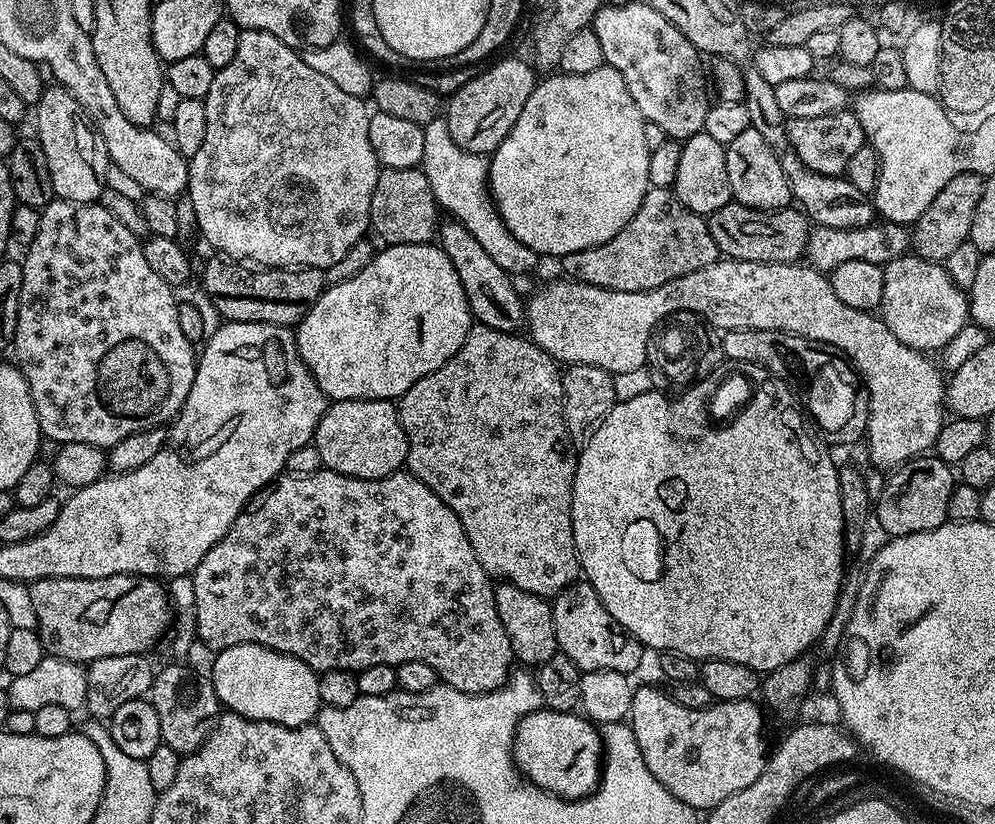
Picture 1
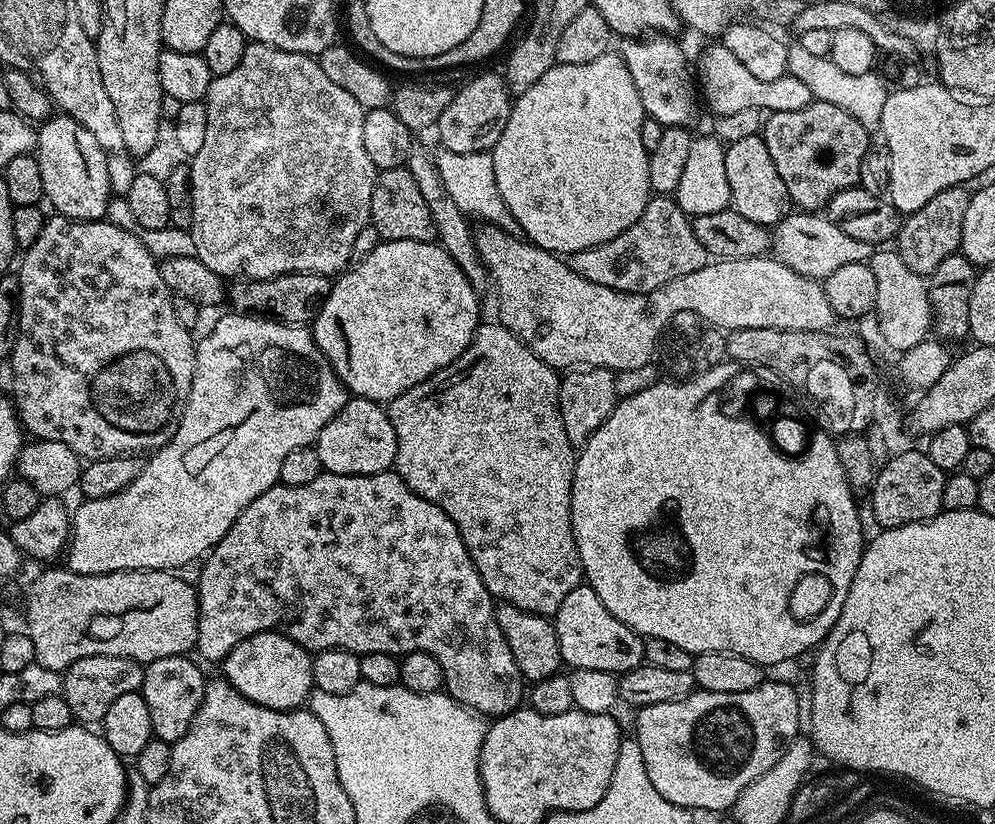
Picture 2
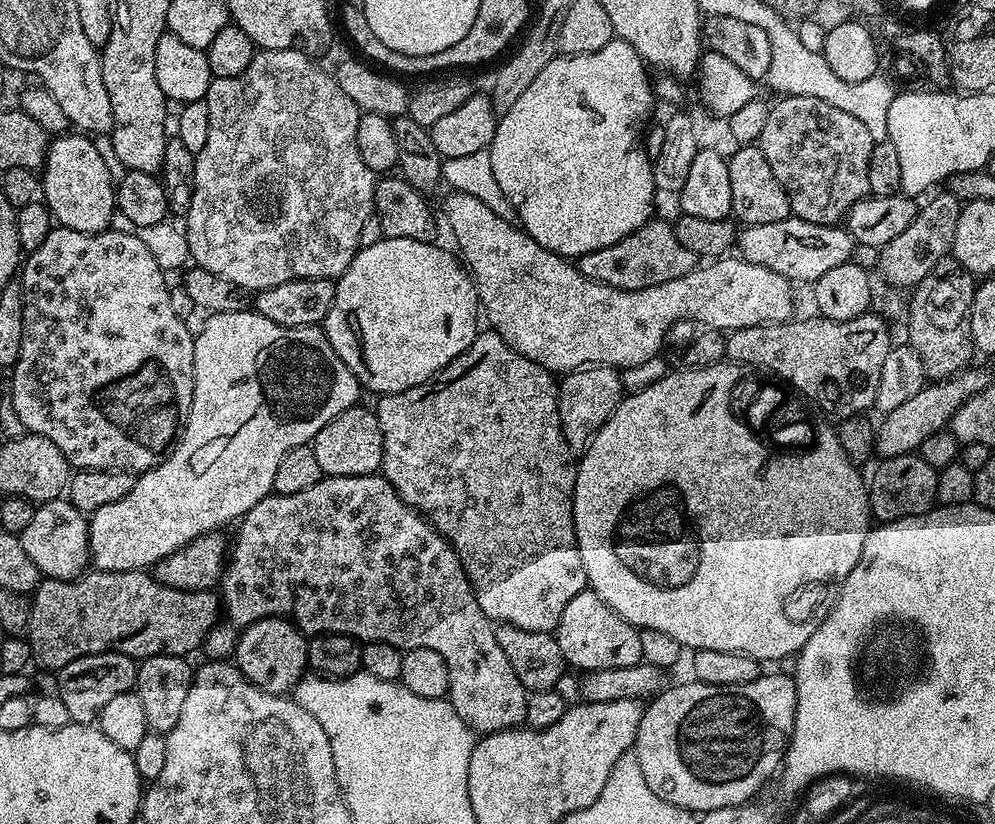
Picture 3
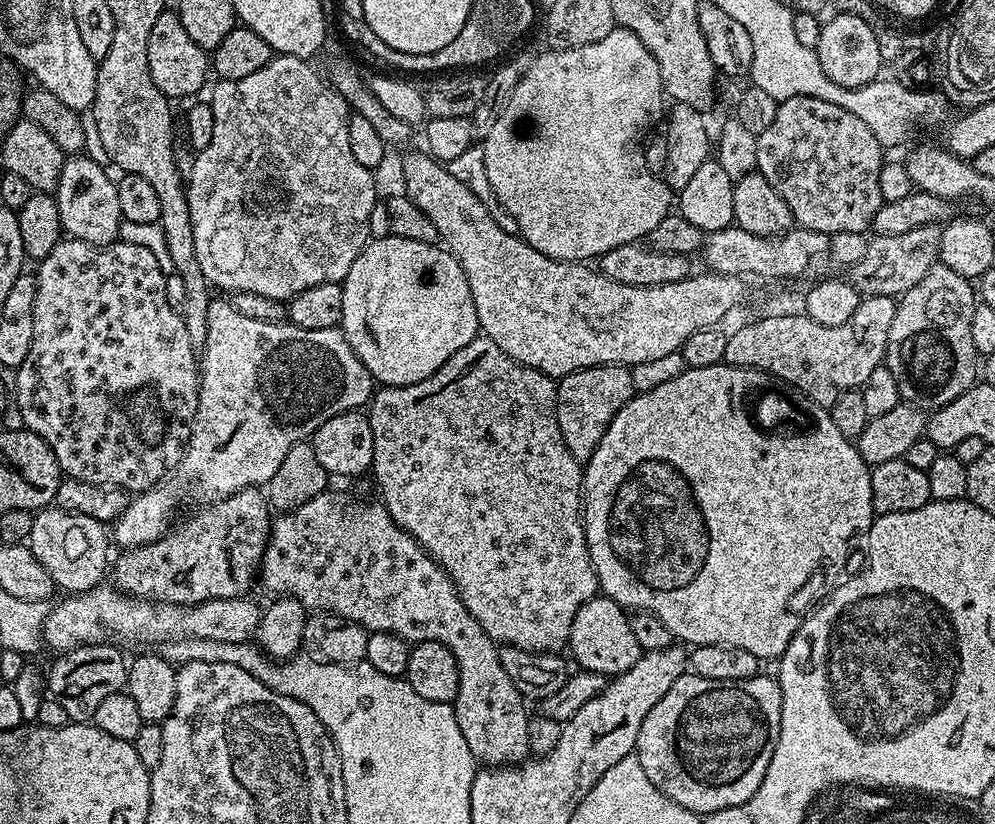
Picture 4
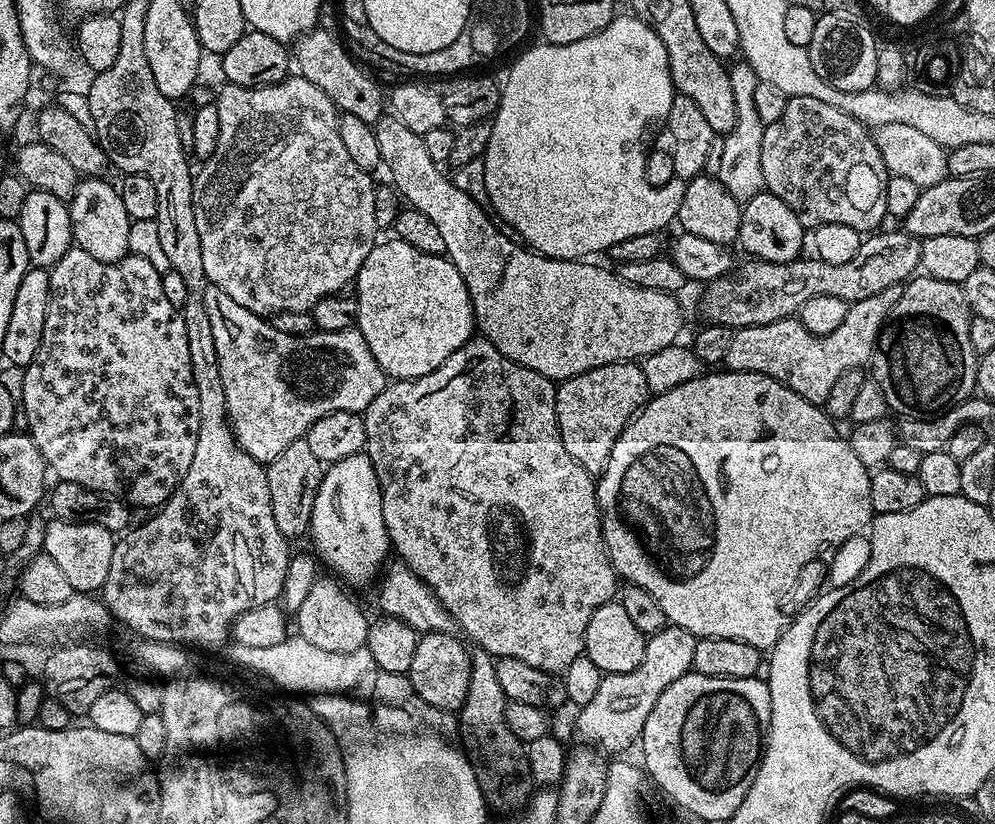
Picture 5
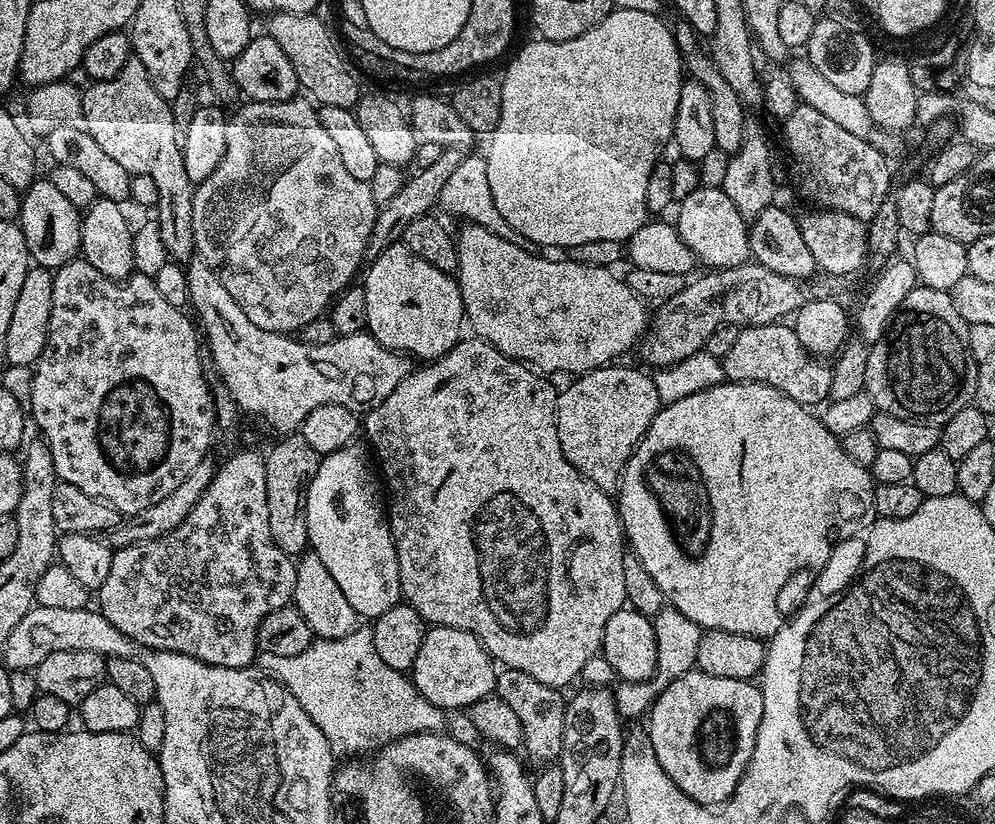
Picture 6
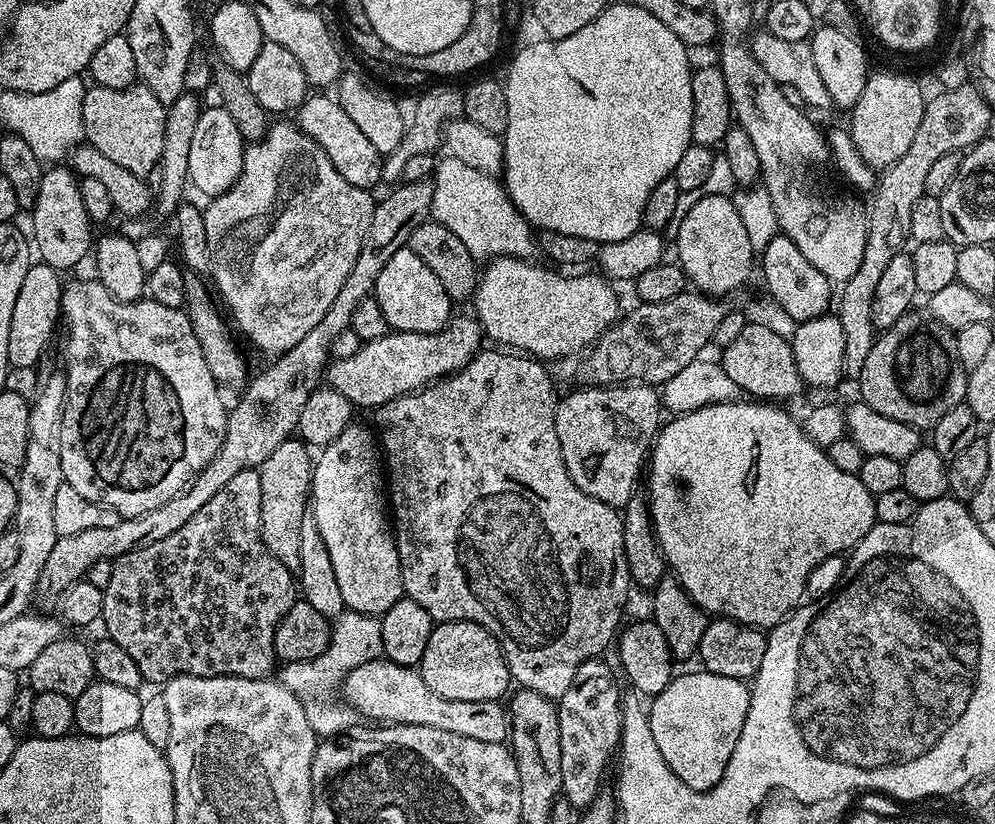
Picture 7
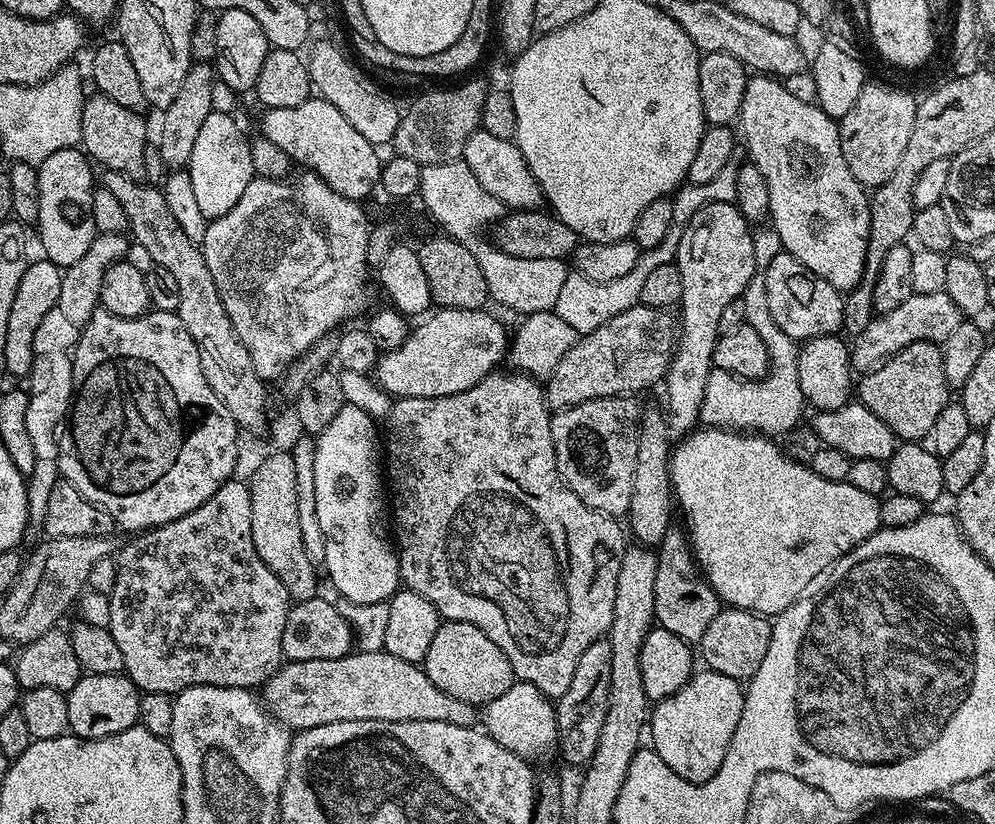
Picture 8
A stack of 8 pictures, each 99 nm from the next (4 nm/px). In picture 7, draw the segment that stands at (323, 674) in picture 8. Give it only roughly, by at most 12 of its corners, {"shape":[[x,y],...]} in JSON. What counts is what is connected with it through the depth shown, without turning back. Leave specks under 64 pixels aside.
{"shape":[[362,662],[342,700],[365,721],[505,743],[500,700],[458,702],[415,667]]}

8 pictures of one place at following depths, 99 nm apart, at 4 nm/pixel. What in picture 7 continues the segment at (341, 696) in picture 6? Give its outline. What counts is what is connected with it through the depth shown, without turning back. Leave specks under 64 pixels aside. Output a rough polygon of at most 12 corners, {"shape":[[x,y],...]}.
{"shape":[[345,610],[318,658],[278,672],[320,738],[357,723],[331,696],[384,656],[375,616]]}

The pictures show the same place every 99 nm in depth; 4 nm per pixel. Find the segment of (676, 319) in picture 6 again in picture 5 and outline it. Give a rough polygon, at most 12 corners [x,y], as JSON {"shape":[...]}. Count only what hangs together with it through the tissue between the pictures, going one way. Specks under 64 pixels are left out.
{"shape":[[921,237],[861,239],[850,262],[755,258],[711,281],[704,320],[733,330],[795,317],[822,294],[903,285]]}

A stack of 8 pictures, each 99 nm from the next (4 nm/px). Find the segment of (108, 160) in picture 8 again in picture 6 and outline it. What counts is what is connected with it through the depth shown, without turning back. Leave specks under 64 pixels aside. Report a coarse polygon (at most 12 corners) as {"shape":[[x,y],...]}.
{"shape":[[133,58],[82,92],[82,126],[161,197],[187,193],[173,105]]}

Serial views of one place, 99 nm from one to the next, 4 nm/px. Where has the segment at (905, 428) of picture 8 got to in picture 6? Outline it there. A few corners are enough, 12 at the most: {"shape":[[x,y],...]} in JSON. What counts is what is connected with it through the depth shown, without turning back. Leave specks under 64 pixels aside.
{"shape":[[917,286],[868,349],[877,412],[943,426],[978,361],[951,292]]}

